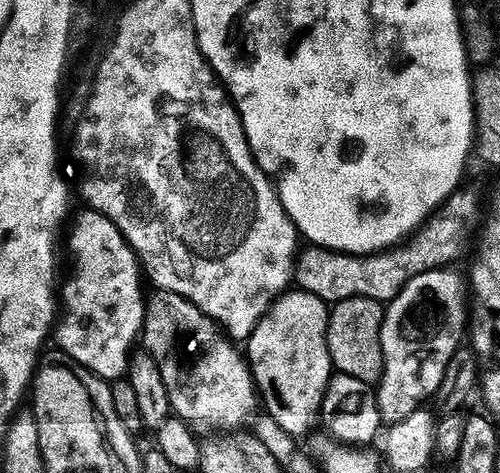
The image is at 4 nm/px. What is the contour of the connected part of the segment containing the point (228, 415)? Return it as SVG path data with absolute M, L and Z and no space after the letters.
M153 287L147 293L144 301L144 326L142 329L142 344L150 355L156 360L158 370L162 374L162 386L166 386L166 394L168 395L169 409L180 419L196 424L213 424L213 429L216 430L236 430L241 427L240 424L248 416L248 411L252 408L252 403L257 403L258 393L256 390L256 384L252 380L252 371L248 368L248 361L242 355L235 343L229 340L227 335L222 334L221 329L218 327L216 321L210 319L210 317L202 310L198 310L198 306L194 306L194 302L190 302L186 298L182 298L182 294L174 294L174 290L166 290L165 288Z

